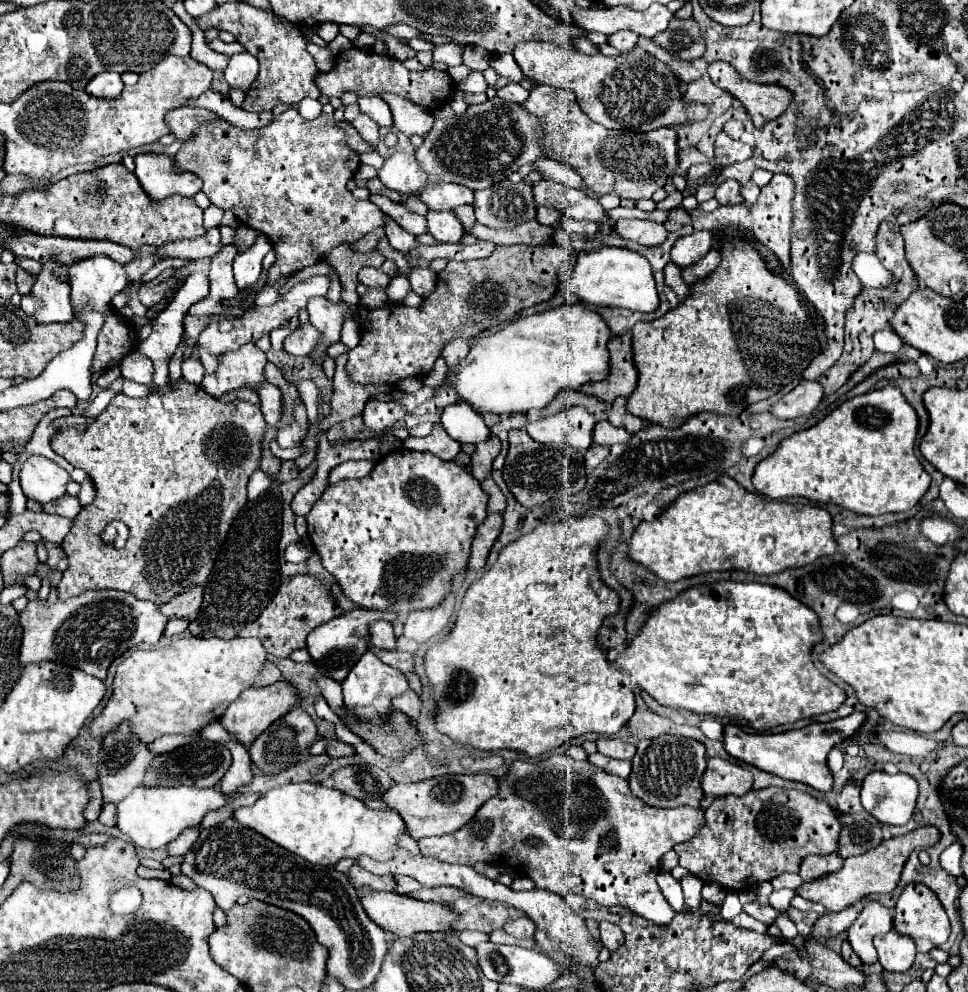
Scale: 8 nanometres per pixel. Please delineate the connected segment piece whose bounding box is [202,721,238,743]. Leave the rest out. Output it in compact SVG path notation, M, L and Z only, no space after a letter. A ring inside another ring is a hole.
M212 721L212 723L202 731L202 737L204 737L204 739L210 739L210 741L220 741L220 743L224 743L224 741L234 741L234 743L238 743L238 739L236 739L232 733L224 731L224 727L222 727L218 721Z

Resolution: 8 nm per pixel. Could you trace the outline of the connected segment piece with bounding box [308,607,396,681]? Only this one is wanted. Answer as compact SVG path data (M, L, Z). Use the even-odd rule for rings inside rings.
M354 609L348 613L342 613L334 619L330 619L328 623L318 625L310 635L308 635L308 651L314 659L314 663L332 679L342 681L348 671L358 663L358 659L366 653L366 649L372 645L370 643L370 623L376 619L386 619L386 621L394 621L396 613L392 611L370 611L370 609Z

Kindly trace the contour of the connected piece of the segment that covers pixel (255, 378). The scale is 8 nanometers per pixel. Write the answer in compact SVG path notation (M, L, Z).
M250 343L246 347L240 347L240 351L230 351L228 355L220 357L218 371L206 375L200 387L216 399L240 387L256 389L266 381L264 365L266 355L254 343Z

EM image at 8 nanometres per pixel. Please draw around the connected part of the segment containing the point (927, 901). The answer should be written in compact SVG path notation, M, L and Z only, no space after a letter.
M910 883L902 891L902 895L900 895L898 903L896 903L894 929L900 935L910 937L916 943L918 951L928 953L930 949L936 949L942 943L946 943L946 939L950 935L950 921L948 921L948 915L946 915L944 907L940 905L940 901L938 901L938 897L936 897L936 893L932 889L928 889L922 883Z

